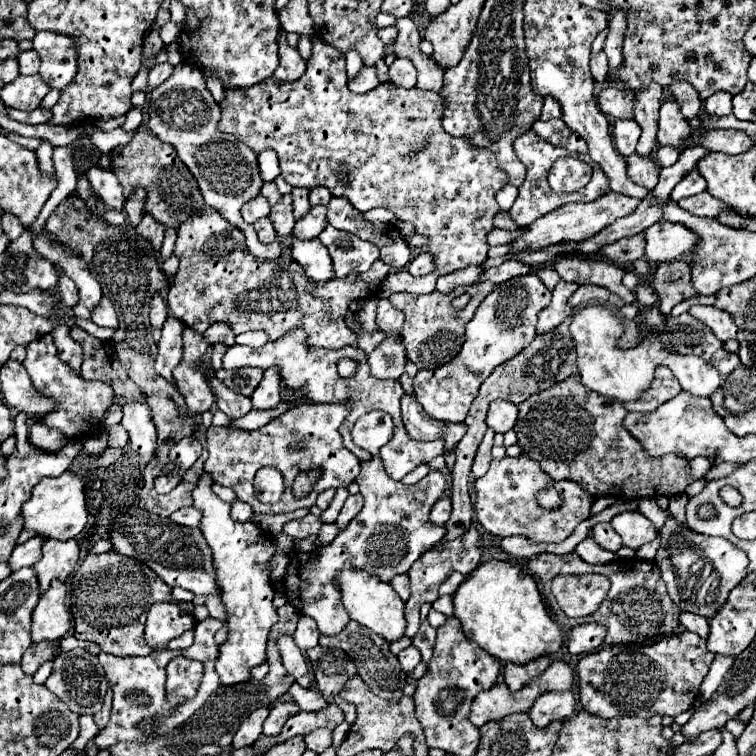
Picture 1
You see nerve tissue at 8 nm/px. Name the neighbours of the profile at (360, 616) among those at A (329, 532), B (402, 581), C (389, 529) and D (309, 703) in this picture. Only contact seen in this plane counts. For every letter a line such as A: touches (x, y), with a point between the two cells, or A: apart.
A: apart
B: touches (396, 593)
C: touches (340, 590)
D: apart

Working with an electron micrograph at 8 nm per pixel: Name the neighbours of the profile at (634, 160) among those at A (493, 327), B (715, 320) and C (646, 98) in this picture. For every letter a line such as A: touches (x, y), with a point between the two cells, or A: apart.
A: apart
B: apart
C: touches (644, 155)

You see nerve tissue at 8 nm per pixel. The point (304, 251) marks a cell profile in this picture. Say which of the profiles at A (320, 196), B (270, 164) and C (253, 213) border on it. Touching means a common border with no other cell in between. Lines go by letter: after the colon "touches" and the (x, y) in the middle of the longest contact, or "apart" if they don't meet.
A: apart
B: apart
C: apart

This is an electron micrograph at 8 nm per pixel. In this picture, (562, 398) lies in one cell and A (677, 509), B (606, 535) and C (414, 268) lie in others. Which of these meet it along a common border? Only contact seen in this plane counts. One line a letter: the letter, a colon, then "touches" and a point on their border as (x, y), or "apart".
A: touches (677, 494)
B: apart
C: apart

